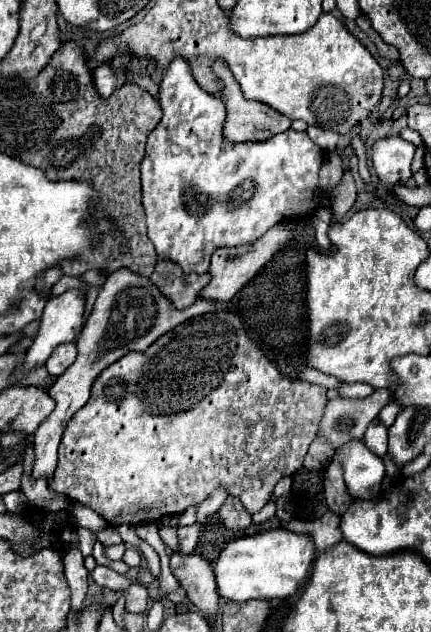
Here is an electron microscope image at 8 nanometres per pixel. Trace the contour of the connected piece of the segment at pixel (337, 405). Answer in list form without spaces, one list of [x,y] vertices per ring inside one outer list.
[[[376,389],[370,397],[364,399],[334,399],[328,401],[320,431],[334,449],[344,441],[362,439],[366,427],[376,419],[386,403],[392,401],[392,389]]]

